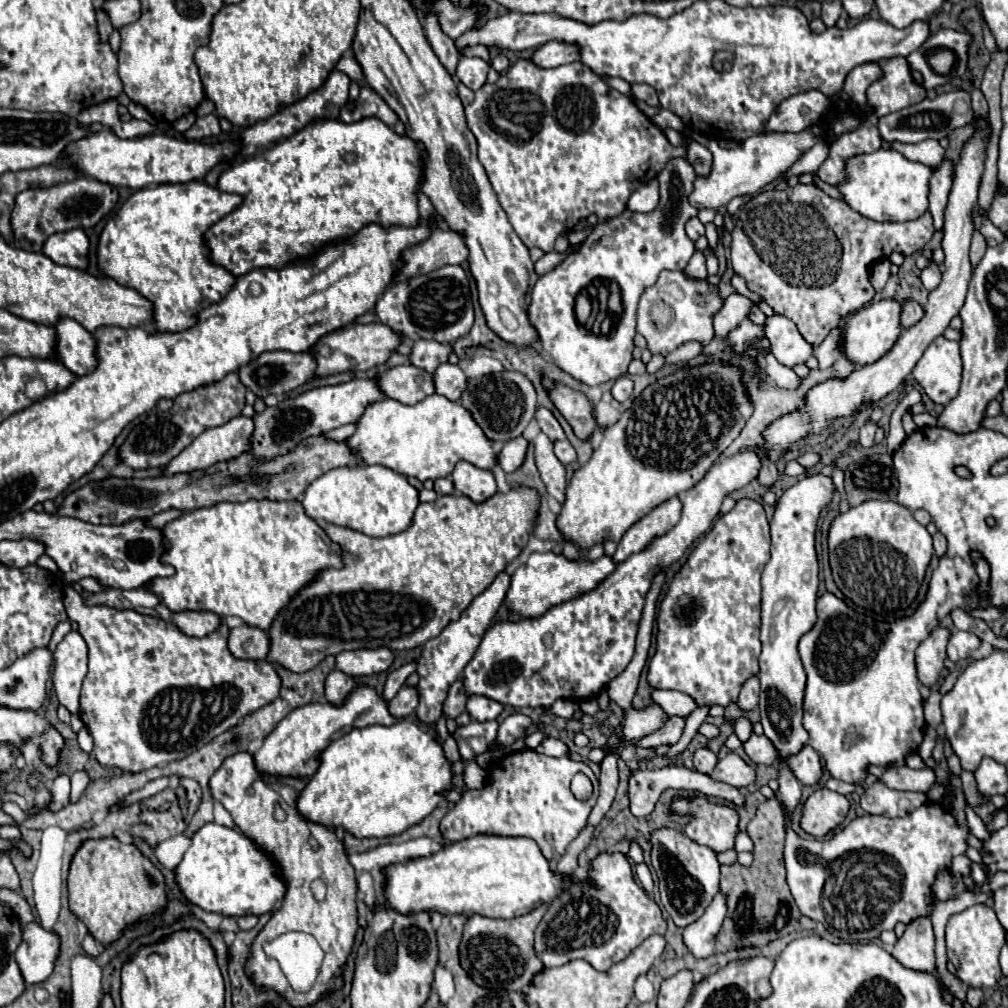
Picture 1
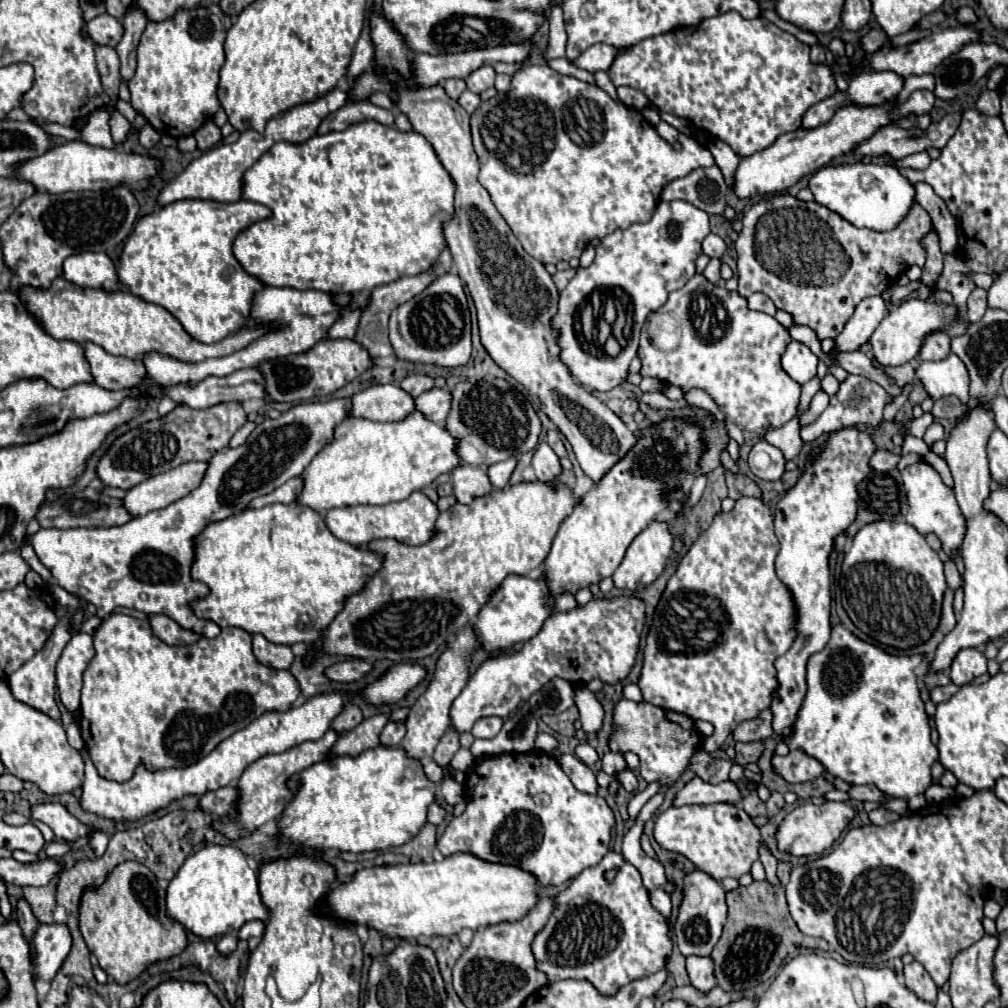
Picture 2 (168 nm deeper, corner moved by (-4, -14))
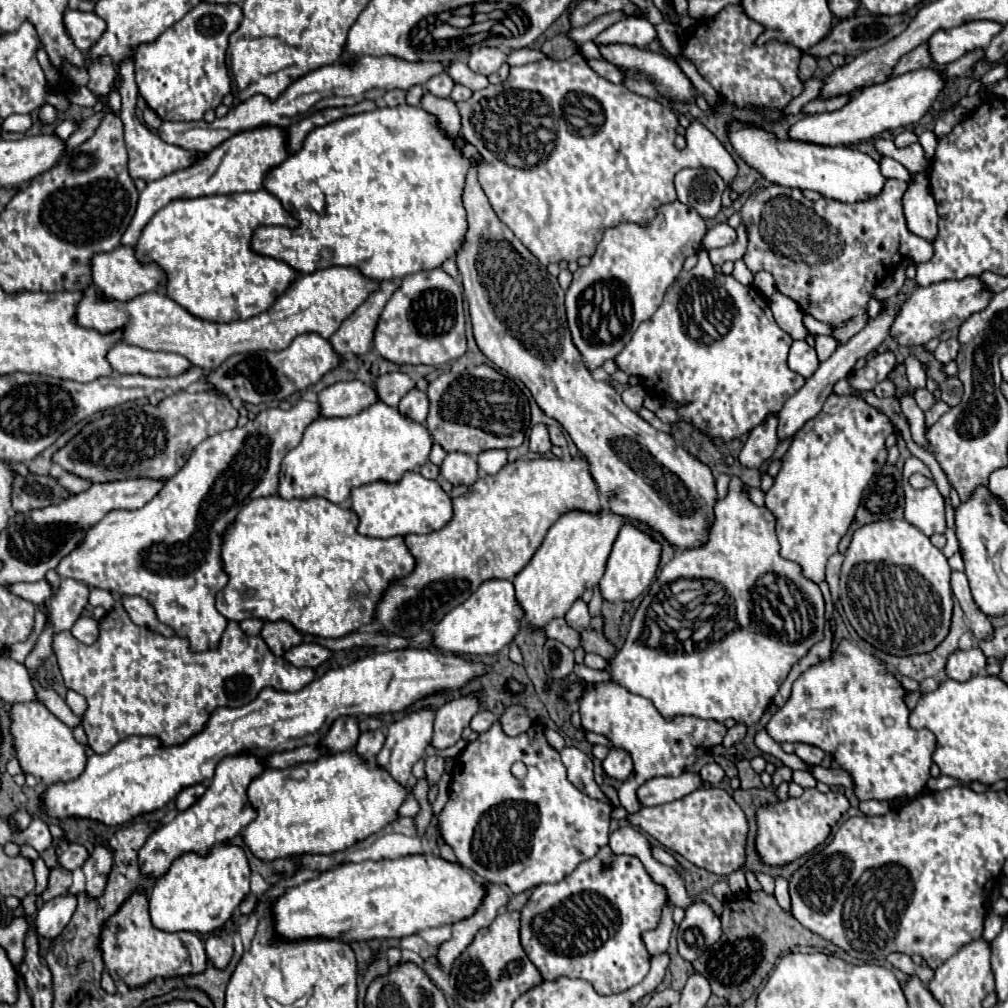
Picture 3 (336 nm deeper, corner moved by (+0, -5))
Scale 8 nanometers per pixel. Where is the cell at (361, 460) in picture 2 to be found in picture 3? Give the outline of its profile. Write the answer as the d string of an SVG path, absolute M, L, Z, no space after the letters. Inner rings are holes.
M377 402L363 410L361 414L347 418L317 418L303 434L303 440L297 448L293 448L281 464L279 474L279 496L283 498L311 498L321 496L329 502L341 504L349 500L349 492L355 486L365 486L371 482L399 482L405 472L417 472L421 466L429 462L429 452L433 446L433 438L425 424L411 422L405 414L399 414L397 408Z

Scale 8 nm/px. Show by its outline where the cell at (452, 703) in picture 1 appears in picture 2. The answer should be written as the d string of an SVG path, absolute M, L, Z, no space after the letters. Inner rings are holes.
M453 727L447 729L447 733L443 735L443 739L439 741L439 745L435 747L435 753L433 753L433 761L439 765L439 767L447 767L453 759L453 755L459 751L459 735Z

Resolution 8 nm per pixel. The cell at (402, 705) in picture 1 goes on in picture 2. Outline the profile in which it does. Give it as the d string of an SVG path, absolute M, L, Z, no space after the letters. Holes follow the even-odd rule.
M387 723L379 735L379 745L389 747L389 749L397 749L403 741L403 735L405 735L403 723Z

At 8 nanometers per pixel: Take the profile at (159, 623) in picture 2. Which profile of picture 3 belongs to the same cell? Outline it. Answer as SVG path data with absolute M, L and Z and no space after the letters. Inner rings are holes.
M125 596L123 606L137 626L147 626L147 628L151 628L151 630L155 630L163 636L173 636L175 634L175 630L171 630L169 626L163 626L155 618L155 610L151 610L151 604L147 600L143 600L139 596Z

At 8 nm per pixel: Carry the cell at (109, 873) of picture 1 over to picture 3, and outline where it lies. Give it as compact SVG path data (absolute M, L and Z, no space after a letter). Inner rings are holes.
M133 892L121 908L101 926L99 950L103 962L113 980L123 980L129 988L147 984L153 978L195 974L205 970L207 954L203 954L203 942L193 932L163 932L151 924L149 898L145 892Z

